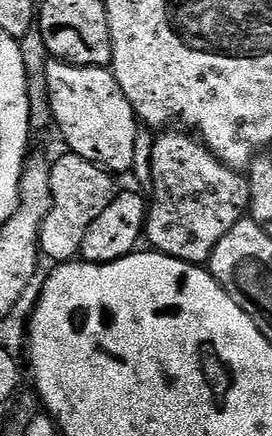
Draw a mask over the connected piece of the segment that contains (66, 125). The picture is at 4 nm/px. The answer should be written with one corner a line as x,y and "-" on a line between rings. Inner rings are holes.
49,62
49,101
55,130
60,130
69,152
106,171
131,172
134,168
134,141
138,141
138,120
126,93
108,67
74,67
71,63

